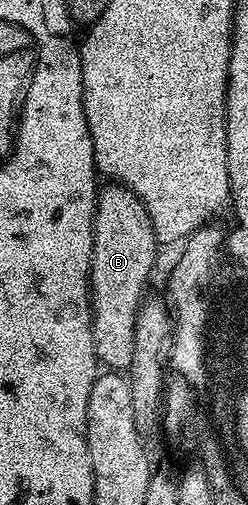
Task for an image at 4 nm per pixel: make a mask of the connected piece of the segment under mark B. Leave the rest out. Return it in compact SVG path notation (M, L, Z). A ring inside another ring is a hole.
M116 181L105 186L98 190L97 207L93 211L93 248L89 266L93 348L106 368L128 369L133 364L137 311L147 295L145 286L153 275L159 244L151 217L137 194Z

